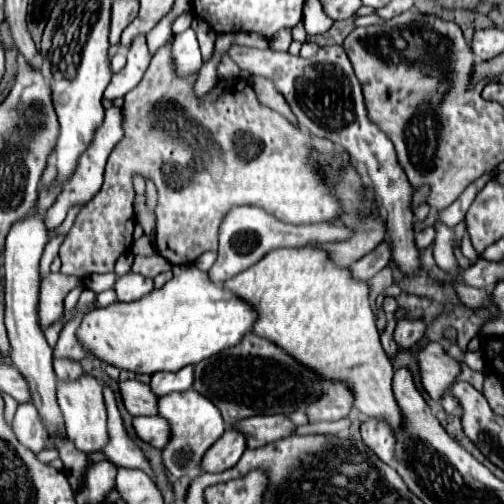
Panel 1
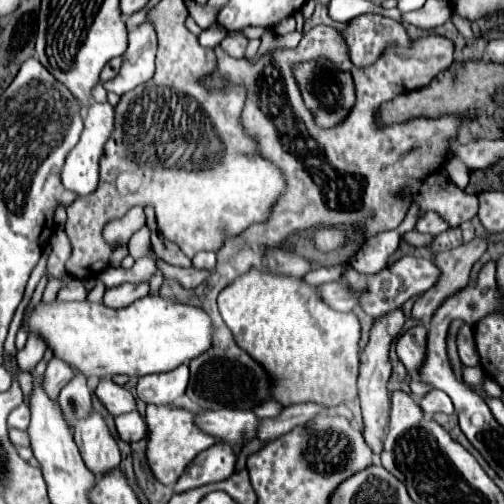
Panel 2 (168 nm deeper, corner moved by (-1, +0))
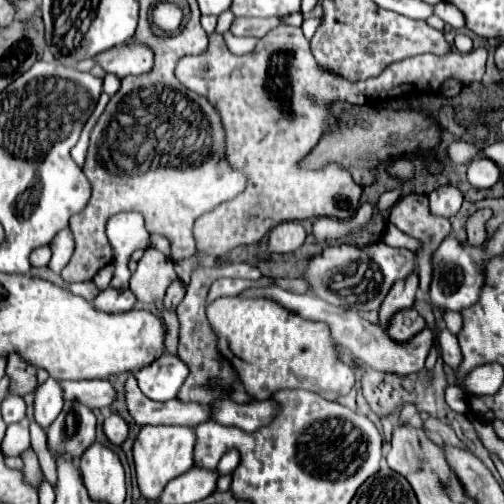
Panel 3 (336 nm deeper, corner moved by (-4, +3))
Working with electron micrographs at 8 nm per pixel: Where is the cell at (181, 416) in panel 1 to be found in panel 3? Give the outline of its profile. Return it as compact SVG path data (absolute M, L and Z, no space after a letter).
M142 426L136 442L134 442L134 462L136 462L136 476L138 476L138 486L142 494L150 500L158 498L164 490L164 486L190 470L194 466L194 444L196 444L196 434L194 428L190 426Z

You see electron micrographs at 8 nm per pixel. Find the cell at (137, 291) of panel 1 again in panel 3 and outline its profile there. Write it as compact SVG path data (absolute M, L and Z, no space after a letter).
M106 288L104 292L100 292L94 298L94 306L104 310L104 312L126 312L132 310L136 304L136 296L132 294L132 290L114 290L114 288Z

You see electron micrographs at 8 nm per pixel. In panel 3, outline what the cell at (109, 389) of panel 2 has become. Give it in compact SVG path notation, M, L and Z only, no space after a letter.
M80 380L80 382L62 382L64 398L76 398L86 406L106 410L116 400L116 390L108 380Z

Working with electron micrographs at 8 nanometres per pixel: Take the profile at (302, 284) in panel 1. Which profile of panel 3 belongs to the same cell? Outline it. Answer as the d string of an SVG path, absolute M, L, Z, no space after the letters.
M224 296L208 304L208 320L220 338L220 352L240 370L240 382L256 400L268 400L278 390L302 388L336 400L354 384L354 370L342 362L340 344L332 338L326 322L306 320L270 298Z

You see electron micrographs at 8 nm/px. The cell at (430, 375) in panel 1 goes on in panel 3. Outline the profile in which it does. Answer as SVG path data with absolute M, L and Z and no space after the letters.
M408 308L396 314L396 318L392 318L392 326L388 326L388 336L394 342L404 344L424 328L426 328L426 320L414 308Z

